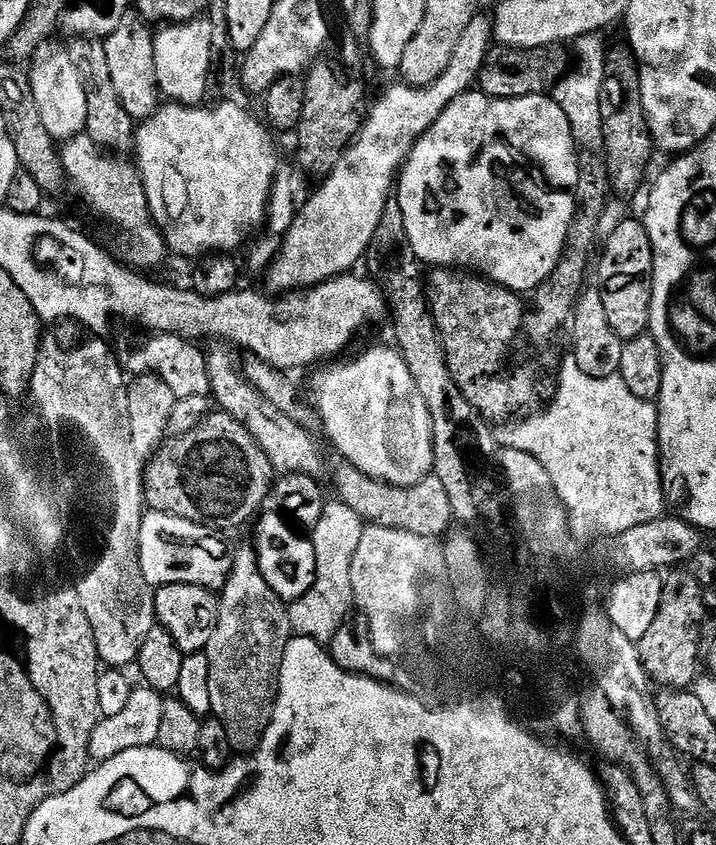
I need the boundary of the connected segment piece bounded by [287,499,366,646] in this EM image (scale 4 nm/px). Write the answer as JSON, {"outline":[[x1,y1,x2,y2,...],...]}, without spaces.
{"outline":[[337,499,325,503,318,526,310,529,310,539,317,558,314,584,300,598,287,605,290,626,297,637,308,642,331,645,334,634,349,619,354,608,350,566,354,562,354,550,358,550,358,542,362,542,365,527,364,520,358,518,350,506]]}

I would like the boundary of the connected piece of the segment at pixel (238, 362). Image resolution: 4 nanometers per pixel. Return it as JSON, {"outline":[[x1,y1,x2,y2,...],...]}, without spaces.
{"outline":[[220,342,217,348,207,349,208,357,208,373,210,374,210,393,211,399,217,400,219,411,228,412,238,422,244,424,246,430,258,442,258,446,266,454,266,458,270,458,273,469,277,473,297,472,298,474,306,474,307,476,319,477,320,471,324,468,324,456,320,453,320,448,316,445,316,436,308,432,302,426,298,426,298,422,294,422,290,418,286,418,286,414,282,414,277,410,267,398,249,382,242,371,242,360,235,347,229,346,227,343]]}

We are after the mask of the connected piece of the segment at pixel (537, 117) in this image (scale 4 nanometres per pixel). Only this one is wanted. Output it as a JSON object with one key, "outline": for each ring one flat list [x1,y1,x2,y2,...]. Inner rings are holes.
{"outline":[[469,90,464,95,454,98,446,110,430,126,430,130,423,132,418,142,412,148,403,169,398,177,398,197,400,200,402,215,405,219,405,234,407,247,412,247,412,252,417,256,417,261,425,260,431,266,441,268,454,268,457,270,471,270,492,281,503,288,509,288,517,294,532,294,540,284,546,282,552,271,558,266,567,246,568,231,571,228,572,219,576,214,575,190,578,186,579,155,578,145,572,131,570,122,558,106,558,102,551,95,523,96,513,100,493,100,491,96,485,96,479,90]]}

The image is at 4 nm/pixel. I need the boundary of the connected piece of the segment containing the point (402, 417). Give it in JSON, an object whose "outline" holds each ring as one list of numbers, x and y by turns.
{"outline":[[392,346,372,348,345,364,336,363,340,362,332,362,324,366,329,368,319,369,321,372,317,374,312,388,316,391,314,407,320,413,322,432,332,439,333,446,344,455,341,457,362,470,362,474,394,486,414,486,433,475,435,446,430,410,400,352]]}

